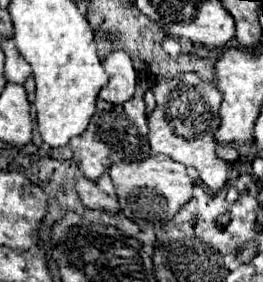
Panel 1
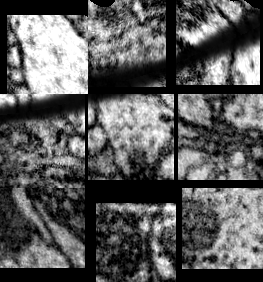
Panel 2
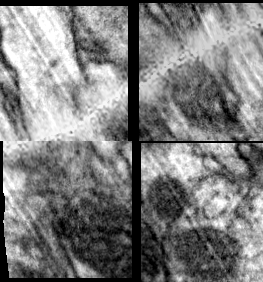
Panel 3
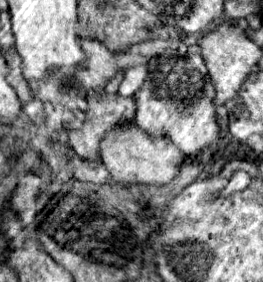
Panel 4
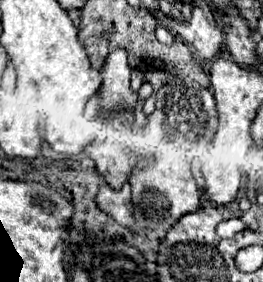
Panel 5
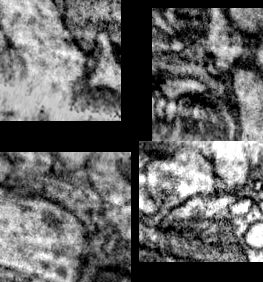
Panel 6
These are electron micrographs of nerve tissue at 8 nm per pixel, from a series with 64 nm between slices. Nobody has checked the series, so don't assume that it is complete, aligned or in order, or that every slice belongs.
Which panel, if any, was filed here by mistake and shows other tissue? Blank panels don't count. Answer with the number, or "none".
none

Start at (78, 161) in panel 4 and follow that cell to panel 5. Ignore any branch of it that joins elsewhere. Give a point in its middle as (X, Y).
(119, 203)

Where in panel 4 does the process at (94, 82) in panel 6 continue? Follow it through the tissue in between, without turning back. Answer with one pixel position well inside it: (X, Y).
(60, 87)

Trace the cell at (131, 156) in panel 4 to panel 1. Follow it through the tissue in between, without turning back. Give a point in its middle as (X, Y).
(152, 190)

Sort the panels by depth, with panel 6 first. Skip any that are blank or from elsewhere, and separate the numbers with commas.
6, 5, 1, 3, 2, 4

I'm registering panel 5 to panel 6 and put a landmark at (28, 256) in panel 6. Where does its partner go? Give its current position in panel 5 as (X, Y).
(34, 245)

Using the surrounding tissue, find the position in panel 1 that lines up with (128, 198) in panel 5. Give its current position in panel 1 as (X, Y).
(115, 199)

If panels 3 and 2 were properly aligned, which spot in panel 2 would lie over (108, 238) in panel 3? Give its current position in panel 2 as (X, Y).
(102, 242)

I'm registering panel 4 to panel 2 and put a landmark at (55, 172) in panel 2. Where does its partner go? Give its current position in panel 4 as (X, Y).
(63, 196)

